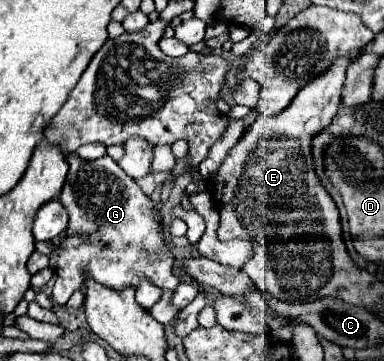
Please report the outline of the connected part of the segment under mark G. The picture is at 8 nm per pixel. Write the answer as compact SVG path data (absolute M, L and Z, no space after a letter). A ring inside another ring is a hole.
M66 155L66 159L68 159L70 169L66 175L66 183L58 195L58 201L68 211L68 237L64 239L64 243L60 245L60 251L58 251L56 283L54 283L54 291L52 291L52 301L58 305L66 305L66 301L70 299L70 295L76 289L84 291L86 289L84 273L90 273L98 283L112 287L112 289L122 289L128 285L136 287L142 279L148 279L162 289L174 291L180 283L180 279L176 277L176 271L174 271L174 255L164 245L160 217L154 211L152 201L142 193L142 189L134 183L134 179L130 179L118 167L118 163L108 155L94 159L94 161L86 161L76 155Z

